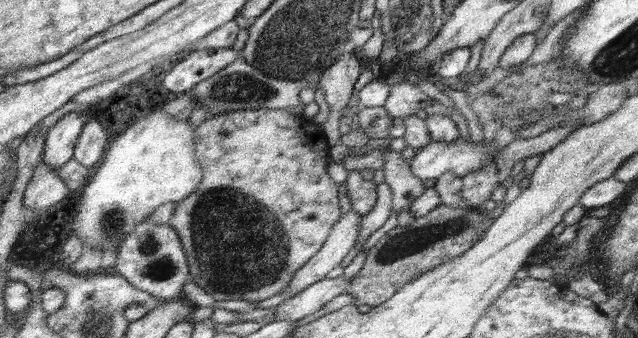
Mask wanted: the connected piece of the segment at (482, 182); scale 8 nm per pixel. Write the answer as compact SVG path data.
M487 163L480 171L463 177L460 198L472 209L480 209L485 200L491 199L493 190L501 186L496 165Z

